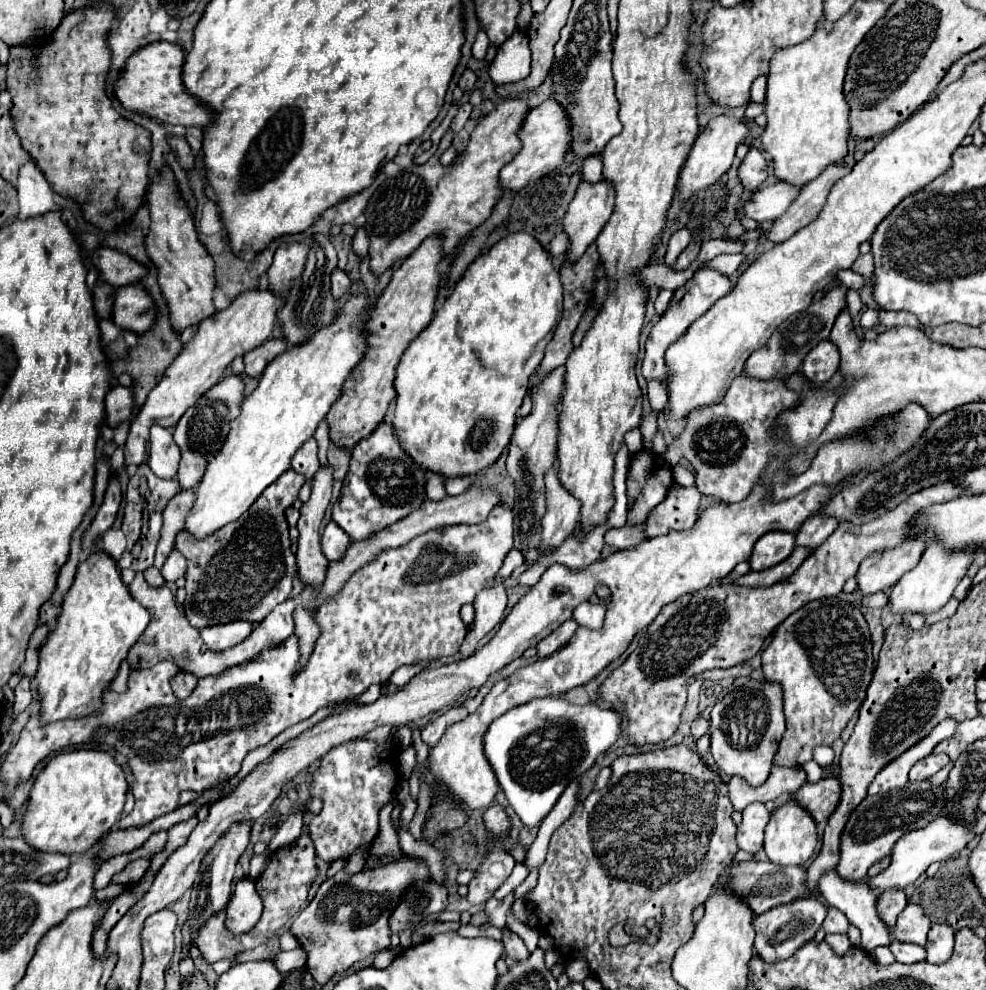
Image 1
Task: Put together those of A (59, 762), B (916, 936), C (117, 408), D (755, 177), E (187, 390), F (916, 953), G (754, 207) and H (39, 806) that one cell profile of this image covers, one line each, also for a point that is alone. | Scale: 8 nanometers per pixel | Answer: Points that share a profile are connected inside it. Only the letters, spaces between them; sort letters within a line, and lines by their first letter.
A H
B
C
D
E
F
G

